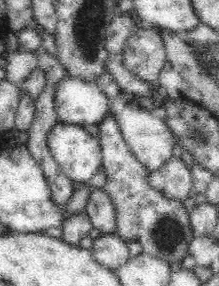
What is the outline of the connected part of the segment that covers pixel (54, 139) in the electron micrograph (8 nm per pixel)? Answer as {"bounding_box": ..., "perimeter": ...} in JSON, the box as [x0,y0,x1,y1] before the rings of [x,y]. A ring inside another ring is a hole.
{"bounding_box":[47,121,103,185],"perimeter":[[[58,121],[47,135],[48,146],[56,164],[72,181],[86,185],[103,168],[103,156],[99,140],[86,132],[82,125]]]}

